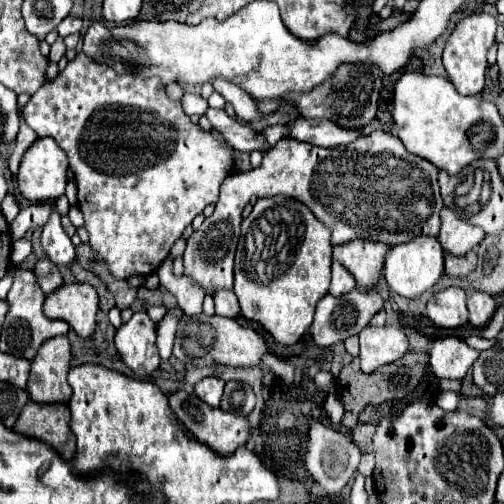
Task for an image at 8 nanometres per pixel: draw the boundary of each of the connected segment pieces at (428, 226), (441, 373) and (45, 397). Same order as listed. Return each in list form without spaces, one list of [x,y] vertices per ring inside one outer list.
[[[374,130],[372,134],[338,148],[322,148],[284,136],[264,154],[264,160],[258,168],[232,174],[222,182],[220,200],[216,202],[214,214],[206,218],[204,224],[188,238],[184,252],[184,274],[190,276],[210,296],[214,296],[218,290],[232,290],[234,252],[240,238],[242,210],[252,198],[270,198],[278,194],[306,204],[312,214],[332,230],[332,246],[340,246],[350,240],[374,240],[392,248],[394,244],[406,244],[418,236],[438,236],[440,230],[438,212],[442,210],[442,198],[438,190],[438,168],[428,160],[406,152],[398,136],[384,130]]]
[[[438,338],[430,348],[430,366],[438,378],[462,380],[476,358],[478,350],[460,338]]]
[[[66,336],[46,340],[32,360],[28,378],[28,394],[32,402],[52,404],[68,402],[72,388],[68,384],[70,370],[70,344]]]

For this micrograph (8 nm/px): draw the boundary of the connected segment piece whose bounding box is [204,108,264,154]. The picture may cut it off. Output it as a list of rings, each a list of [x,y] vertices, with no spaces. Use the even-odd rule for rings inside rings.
[[[208,108],[204,112],[204,116],[210,120],[212,130],[220,132],[222,138],[226,142],[230,142],[234,150],[242,150],[242,152],[250,154],[252,150],[264,148],[264,142],[258,138],[258,130],[254,130],[250,124],[242,124],[242,122],[228,118],[228,114],[224,110]]]

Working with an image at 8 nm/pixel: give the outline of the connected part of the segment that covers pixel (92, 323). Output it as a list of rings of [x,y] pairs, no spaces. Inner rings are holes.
[[[64,284],[44,300],[44,314],[52,320],[64,320],[70,328],[88,338],[96,328],[98,294],[90,284]]]

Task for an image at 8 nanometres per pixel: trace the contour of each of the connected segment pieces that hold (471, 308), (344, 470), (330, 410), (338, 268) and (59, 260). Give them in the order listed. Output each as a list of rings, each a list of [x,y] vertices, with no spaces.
[[[474,292],[468,296],[468,312],[470,312],[470,324],[476,328],[482,328],[490,322],[494,316],[494,298],[486,292]]]
[[[314,422],[310,426],[310,434],[308,434],[308,450],[306,450],[306,468],[312,474],[312,478],[316,482],[320,482],[330,494],[338,494],[350,478],[354,478],[356,470],[358,470],[358,462],[362,458],[362,452],[358,450],[358,446],[344,434],[340,434],[334,428],[324,426],[322,422]]]
[[[330,394],[330,396],[326,398],[326,414],[330,416],[332,422],[340,424],[342,414],[344,414],[344,408],[342,408],[342,402],[340,402],[338,394]]]
[[[332,262],[332,282],[330,282],[330,294],[332,296],[342,296],[350,290],[356,288],[356,282],[352,278],[352,274],[340,264],[340,262]]]
[[[52,214],[48,224],[44,226],[40,244],[42,244],[42,250],[48,256],[48,260],[52,260],[54,264],[70,264],[76,258],[74,244],[70,242],[66,232],[62,230],[58,214]]]

